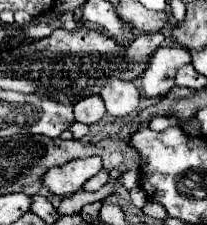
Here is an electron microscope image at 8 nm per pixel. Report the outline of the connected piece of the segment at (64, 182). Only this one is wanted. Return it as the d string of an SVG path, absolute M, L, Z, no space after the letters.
M94 155L88 159L68 161L62 167L54 167L44 175L44 185L54 195L72 195L76 193L90 177L102 169L102 157Z

